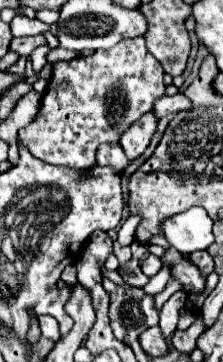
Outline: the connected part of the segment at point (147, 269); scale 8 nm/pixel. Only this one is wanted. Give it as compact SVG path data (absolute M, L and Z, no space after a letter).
M147 254L147 258L141 262L141 270L145 276L155 276L159 272L159 268L161 268L161 260L153 254Z

